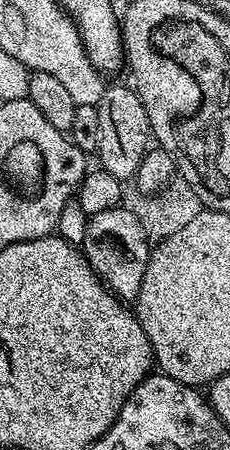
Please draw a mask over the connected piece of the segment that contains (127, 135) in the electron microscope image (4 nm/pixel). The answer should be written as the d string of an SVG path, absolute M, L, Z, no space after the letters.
M109 85L98 95L97 107L100 114L98 121L97 144L94 149L99 153L98 165L109 176L120 180L134 179L142 158L146 156L153 142L149 116L141 104L139 95L130 85Z

